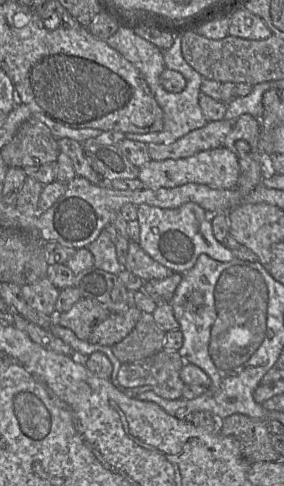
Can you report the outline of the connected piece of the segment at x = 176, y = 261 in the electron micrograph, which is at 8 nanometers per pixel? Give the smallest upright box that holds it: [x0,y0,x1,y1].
[137,203,233,274]

